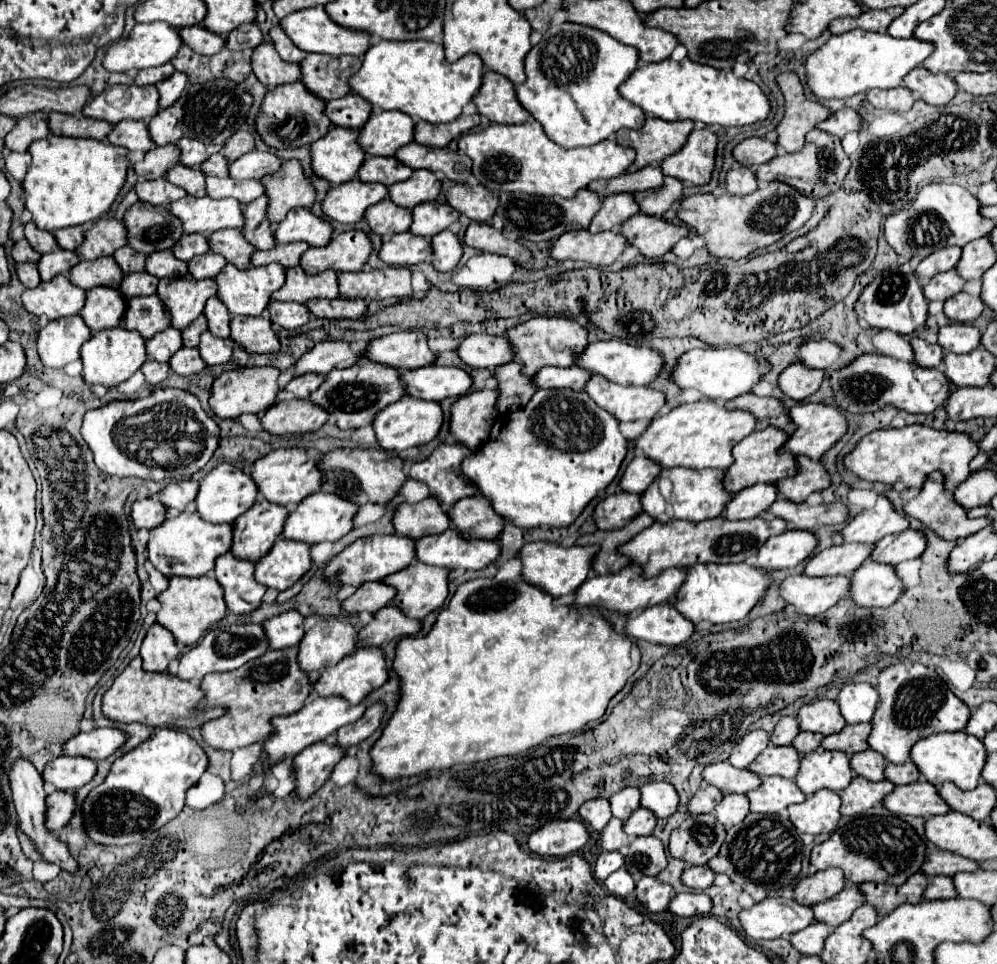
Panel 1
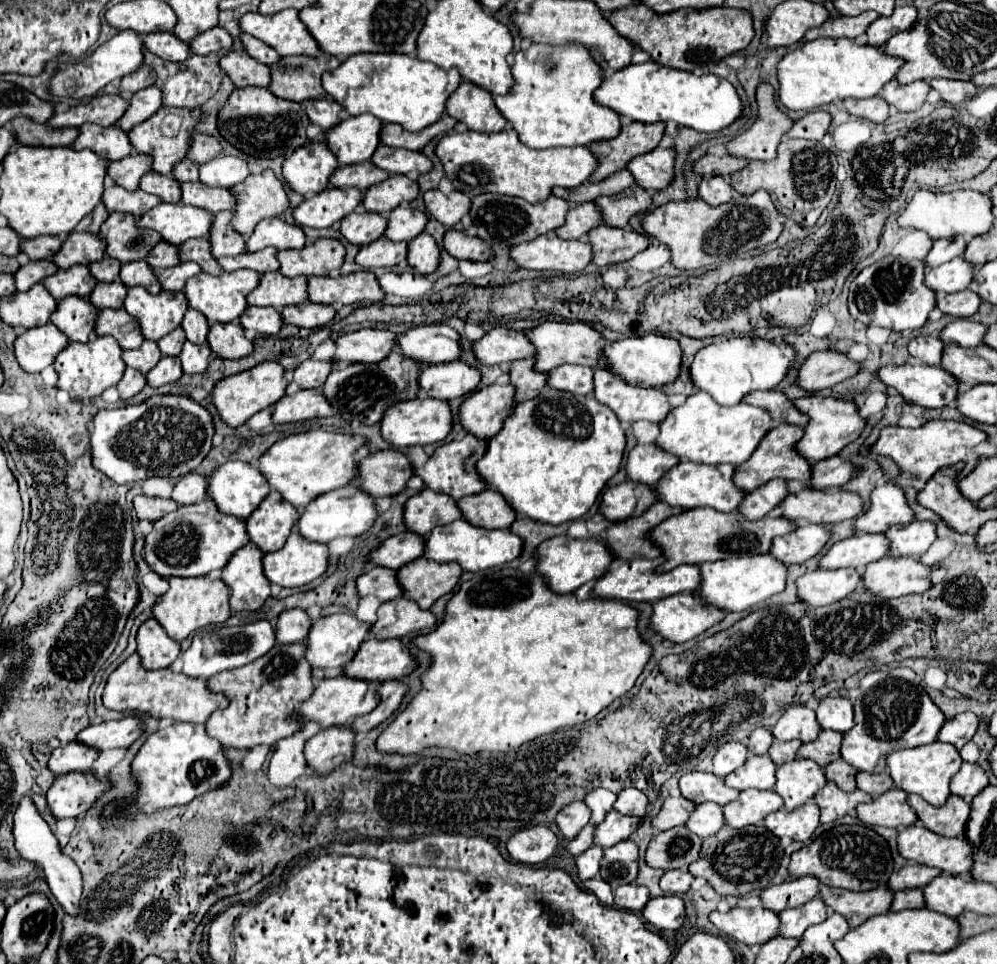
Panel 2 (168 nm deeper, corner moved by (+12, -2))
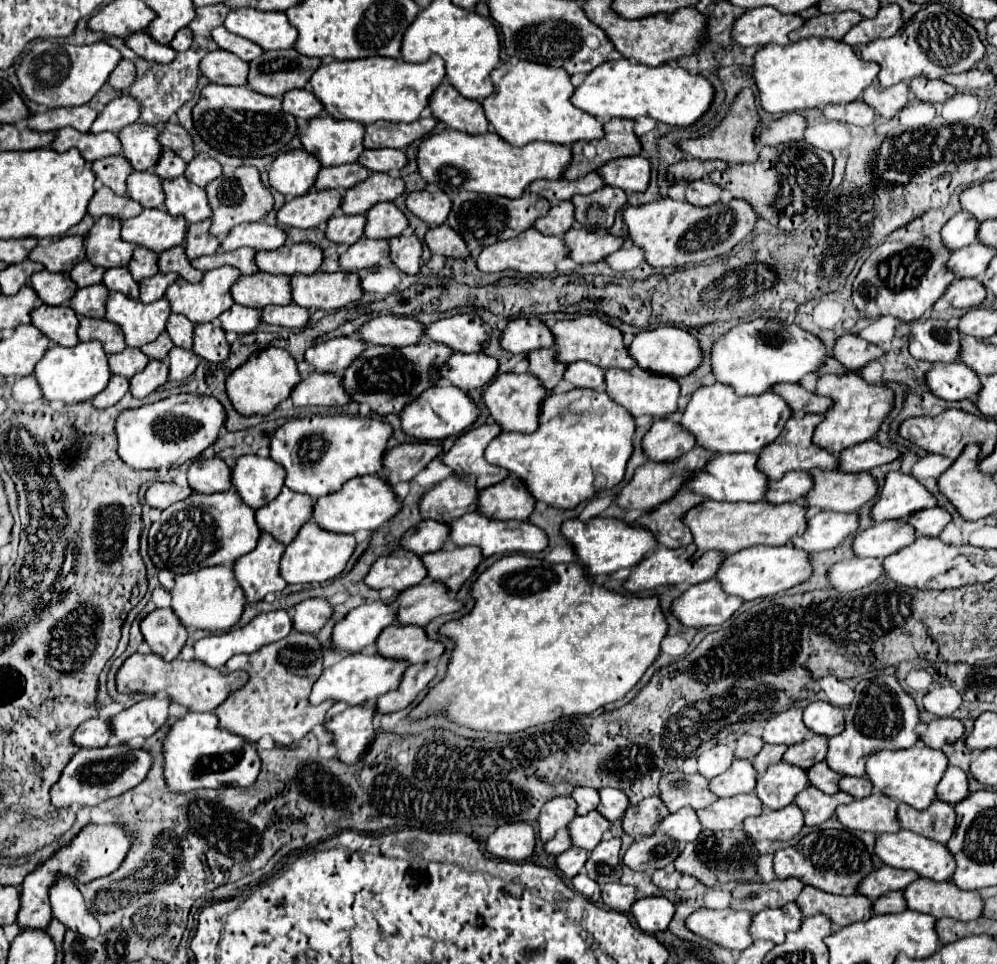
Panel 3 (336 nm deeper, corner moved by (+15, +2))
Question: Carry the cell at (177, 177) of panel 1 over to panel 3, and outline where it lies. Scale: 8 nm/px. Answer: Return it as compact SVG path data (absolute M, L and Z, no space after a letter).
M132 172L126 180L126 196L140 202L142 208L164 208L164 194L160 192L162 180L154 172Z

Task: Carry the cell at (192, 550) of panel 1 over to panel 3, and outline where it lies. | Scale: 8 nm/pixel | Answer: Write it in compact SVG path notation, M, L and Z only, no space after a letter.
M234 488L216 494L194 492L186 500L168 506L160 520L152 524L148 534L148 552L152 562L158 568L184 574L206 566L232 564L242 554L252 552L262 532L256 524L254 508L244 504L238 496L240 494L236 494Z

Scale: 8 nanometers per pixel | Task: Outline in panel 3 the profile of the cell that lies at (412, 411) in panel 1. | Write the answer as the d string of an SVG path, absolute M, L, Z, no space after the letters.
M436 384L428 388L416 402L410 402L402 412L402 428L408 436L418 440L444 440L448 436L460 434L470 428L480 416L480 408L474 400L458 386L452 384Z

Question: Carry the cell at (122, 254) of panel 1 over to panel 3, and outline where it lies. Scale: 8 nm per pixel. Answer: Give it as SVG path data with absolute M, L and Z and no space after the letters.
M88 260L76 264L76 266L70 270L70 278L76 282L78 288L86 288L86 286L100 284L100 282L102 282L102 274L104 274L104 268L92 266Z

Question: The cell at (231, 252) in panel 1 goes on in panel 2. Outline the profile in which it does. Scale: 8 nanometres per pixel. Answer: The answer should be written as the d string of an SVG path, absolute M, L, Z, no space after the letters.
M191 238L191 240L187 240L183 246L179 246L179 256L181 256L181 262L185 262L185 260L197 262L203 268L203 272L207 272L207 274L213 274L213 276L223 274L223 268L211 256L209 238Z

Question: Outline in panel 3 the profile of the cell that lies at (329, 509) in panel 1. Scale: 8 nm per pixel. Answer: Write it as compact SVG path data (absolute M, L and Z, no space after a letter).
M360 476L348 480L338 492L326 494L316 502L314 520L324 526L324 530L340 532L340 534L354 534L356 530L376 530L380 524L390 520L402 510L402 500L396 498L392 486L380 476Z

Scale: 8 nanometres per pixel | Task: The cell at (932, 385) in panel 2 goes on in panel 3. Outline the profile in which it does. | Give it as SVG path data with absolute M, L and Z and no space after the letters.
M952 362L948 366L934 364L928 372L928 388L944 400L976 398L980 392L980 376L964 362Z

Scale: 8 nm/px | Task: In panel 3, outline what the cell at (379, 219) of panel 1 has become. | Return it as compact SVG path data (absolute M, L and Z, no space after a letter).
M336 214L328 220L328 226L324 230L326 238L336 244L354 244L364 234L364 218L366 216L346 216Z

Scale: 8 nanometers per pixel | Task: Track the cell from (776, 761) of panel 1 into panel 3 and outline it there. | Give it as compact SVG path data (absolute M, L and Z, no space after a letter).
M734 760L732 766L710 780L710 792L718 798L730 798L736 794L752 792L756 786L756 772L752 770L748 760Z

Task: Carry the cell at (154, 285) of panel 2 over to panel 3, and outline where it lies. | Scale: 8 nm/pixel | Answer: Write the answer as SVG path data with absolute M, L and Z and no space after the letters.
M110 268L104 272L102 284L110 290L110 292L122 292L124 296L136 300L138 298L138 284L136 280L128 274L126 268Z

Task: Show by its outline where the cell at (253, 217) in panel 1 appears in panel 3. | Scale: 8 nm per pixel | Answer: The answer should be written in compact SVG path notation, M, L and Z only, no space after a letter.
M204 220L204 222L190 224L186 228L186 238L184 238L186 258L192 260L198 256L210 256L218 250L220 240L216 236L208 234L208 226L210 226L210 220Z

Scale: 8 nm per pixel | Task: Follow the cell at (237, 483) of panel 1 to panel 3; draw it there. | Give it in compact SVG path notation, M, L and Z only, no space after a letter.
M256 454L238 458L236 466L232 468L232 486L242 496L242 500L256 510L280 494L284 478L286 470L282 464Z

